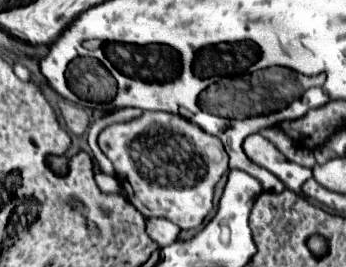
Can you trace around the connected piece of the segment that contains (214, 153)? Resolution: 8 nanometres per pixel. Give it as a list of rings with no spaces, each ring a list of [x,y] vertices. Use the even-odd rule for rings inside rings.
[[[144,112],[136,120],[112,124],[100,134],[98,144],[112,160],[132,206],[144,218],[166,218],[182,230],[204,222],[212,210],[214,186],[228,170],[228,154],[216,136],[166,112]]]

